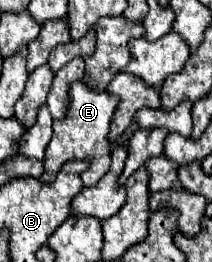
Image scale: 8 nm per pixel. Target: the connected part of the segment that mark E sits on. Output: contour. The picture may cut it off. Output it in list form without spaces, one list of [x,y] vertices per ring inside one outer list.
[[[76,80],[70,84],[68,90],[68,108],[62,120],[54,120],[54,136],[46,148],[46,158],[44,158],[44,174],[42,182],[52,182],[64,162],[70,160],[90,160],[90,168],[82,172],[84,186],[92,186],[104,176],[110,168],[110,142],[108,142],[108,128],[112,114],[118,106],[116,96],[110,96],[108,92],[96,92],[90,86],[86,86],[82,80]]]

